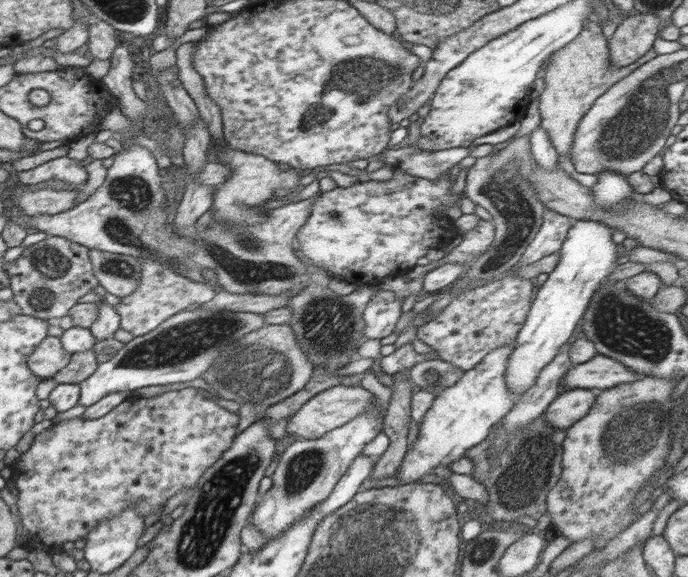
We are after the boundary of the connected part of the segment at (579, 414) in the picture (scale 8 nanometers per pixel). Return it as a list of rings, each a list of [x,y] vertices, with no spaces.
[[[584,388],[559,394],[545,410],[546,420],[553,427],[566,430],[589,413],[596,397],[594,390]]]

